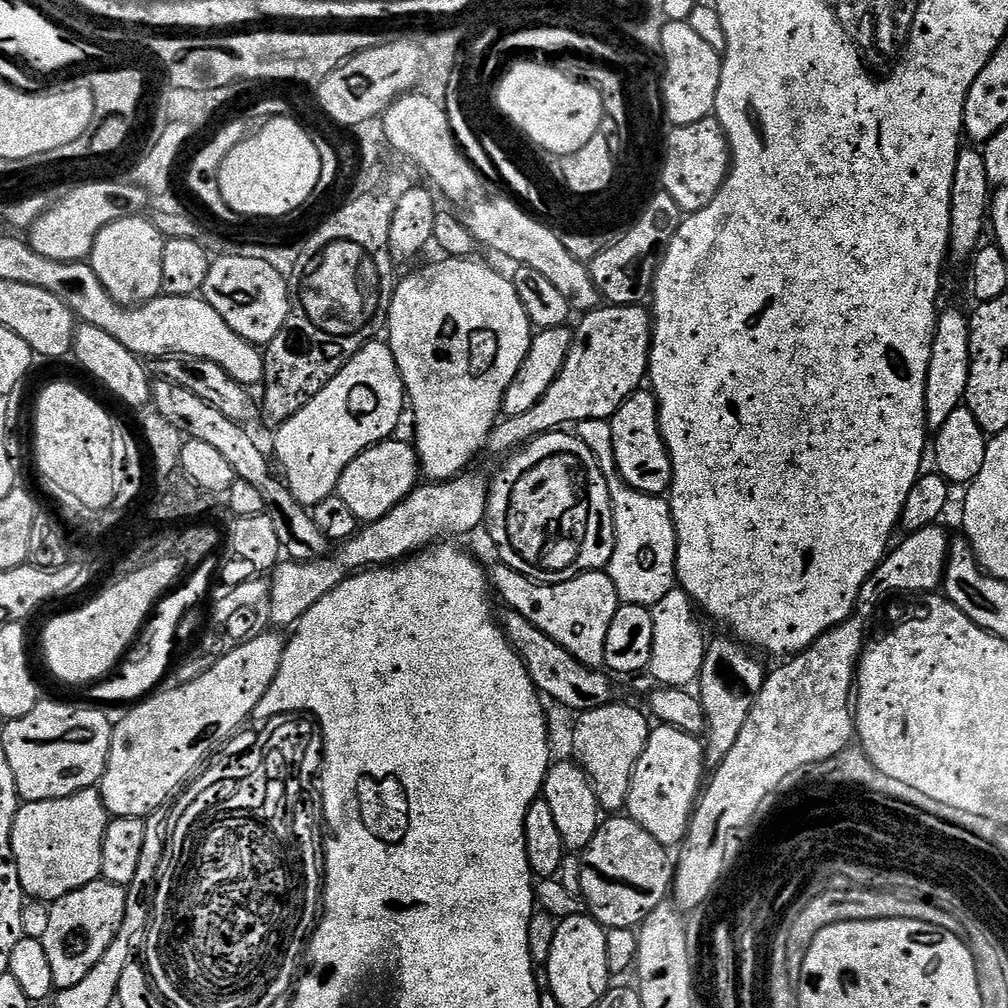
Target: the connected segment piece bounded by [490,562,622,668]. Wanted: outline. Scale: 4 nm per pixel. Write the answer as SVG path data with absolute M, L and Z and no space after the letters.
M496 562L490 568L490 584L495 595L500 595L511 611L530 618L530 622L534 622L538 630L554 638L558 646L570 650L570 654L574 654L578 662L591 668L600 668L603 665L606 634L610 631L610 622L614 622L616 609L622 603L607 571L584 572L581 576L575 576L561 584L539 584L537 580L518 574L518 570L508 564Z

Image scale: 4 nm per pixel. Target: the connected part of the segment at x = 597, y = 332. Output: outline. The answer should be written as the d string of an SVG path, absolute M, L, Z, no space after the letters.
M613 304L611 306L601 306L593 310L593 312L585 312L579 317L580 325L575 325L572 333L572 345L566 354L566 362L562 366L562 370L558 374L558 378L550 386L550 390L546 390L546 394L542 394L542 398L538 398L538 402L526 414L514 414L513 416L504 416L497 420L496 425L492 428L492 433L488 435L486 445L487 451L493 452L494 455L500 456L503 452L507 454L515 453L524 447L528 441L533 440L536 436L542 436L545 432L555 432L563 429L567 420L571 422L579 422L582 420L606 420L611 421L613 414L618 410L618 406L622 406L622 402L626 402L626 398L630 398L630 394L634 394L645 383L648 375L648 359L650 358L650 346L652 345L652 313L647 307L639 304Z

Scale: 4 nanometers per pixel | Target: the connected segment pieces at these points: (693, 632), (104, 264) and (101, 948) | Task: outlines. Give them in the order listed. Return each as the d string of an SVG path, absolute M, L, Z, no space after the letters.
M675 588L651 609L654 641L647 666L648 674L656 680L654 682L657 685L663 687L683 688L693 685L699 679L708 645L696 618L695 604L683 589Z
M143 215L123 216L118 222L106 226L98 234L98 238L92 247L90 263L94 274L98 274L98 282L106 286L110 298L114 302L125 306L145 304L162 293L162 250L165 238L160 235L155 223L151 219L144 220Z
M101 878L66 894L66 898L51 901L43 942L57 989L78 986L78 982L90 974L98 958L106 954L110 942L114 942L124 924L126 898L125 888Z

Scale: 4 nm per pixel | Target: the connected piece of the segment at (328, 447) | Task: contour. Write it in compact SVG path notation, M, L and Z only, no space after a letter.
M383 339L369 340L362 346L362 350L358 350L358 354L354 354L354 358L350 358L350 362L346 362L346 366L342 366L342 370L338 370L338 374L334 374L334 378L330 378L330 382L326 382L326 386L313 400L306 402L306 406L302 406L302 410L298 410L298 414L294 414L285 424L281 424L279 428L275 429L276 456L280 459L281 466L284 467L282 476L287 483L290 494L294 494L296 501L309 510L318 502L322 502L322 498L333 495L346 466L350 466L350 462L354 462L354 458L358 458L358 454L362 454L367 448L372 448L384 440L395 437L397 435L396 427L399 426L403 416L406 416L406 393L402 374L398 370L398 362L394 358L392 348Z

